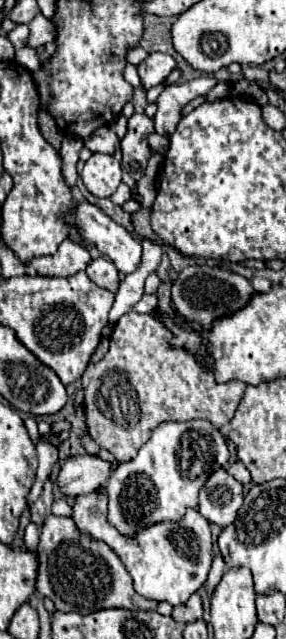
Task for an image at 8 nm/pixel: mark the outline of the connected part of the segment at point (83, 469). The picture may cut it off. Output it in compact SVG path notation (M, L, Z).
M71 456L63 462L57 474L57 486L65 496L77 498L95 492L111 476L111 464L99 456Z

